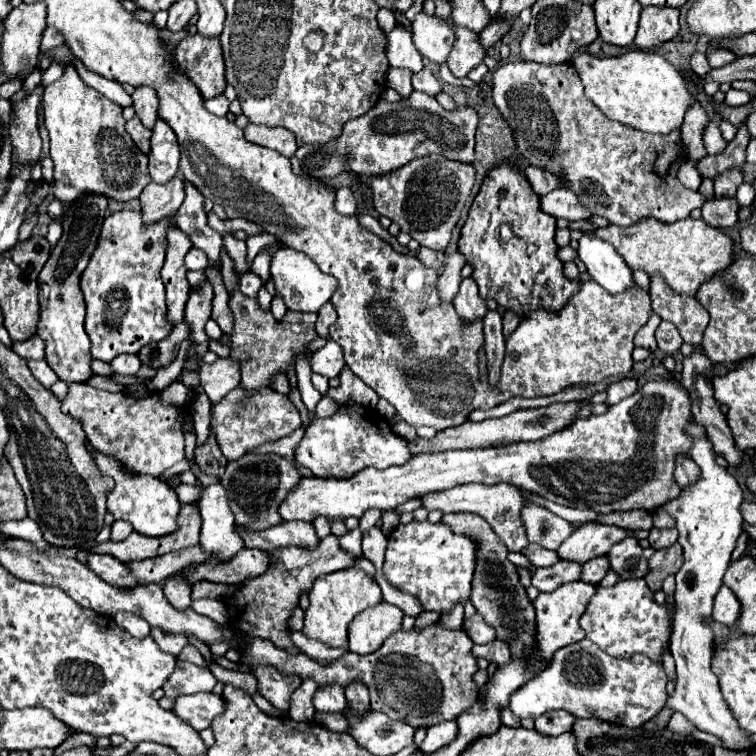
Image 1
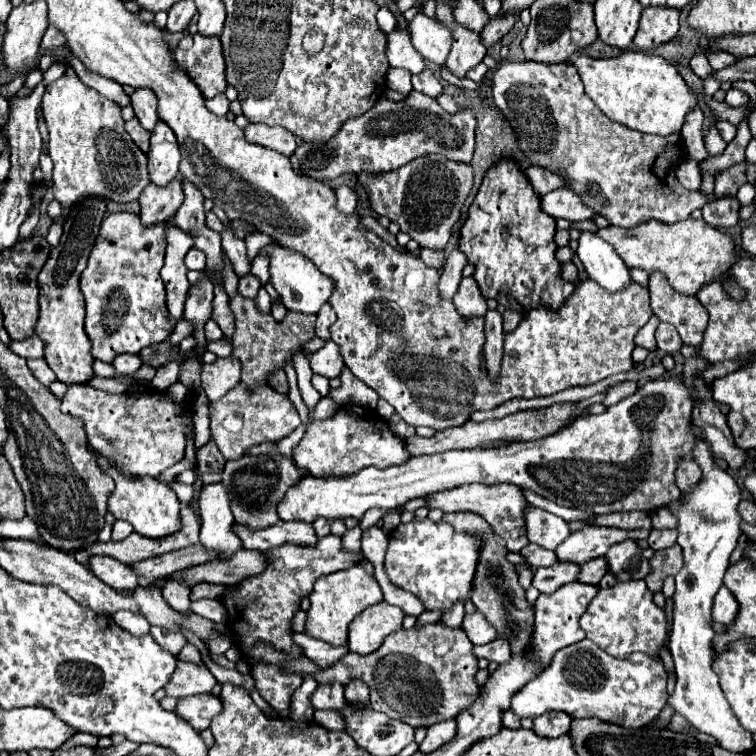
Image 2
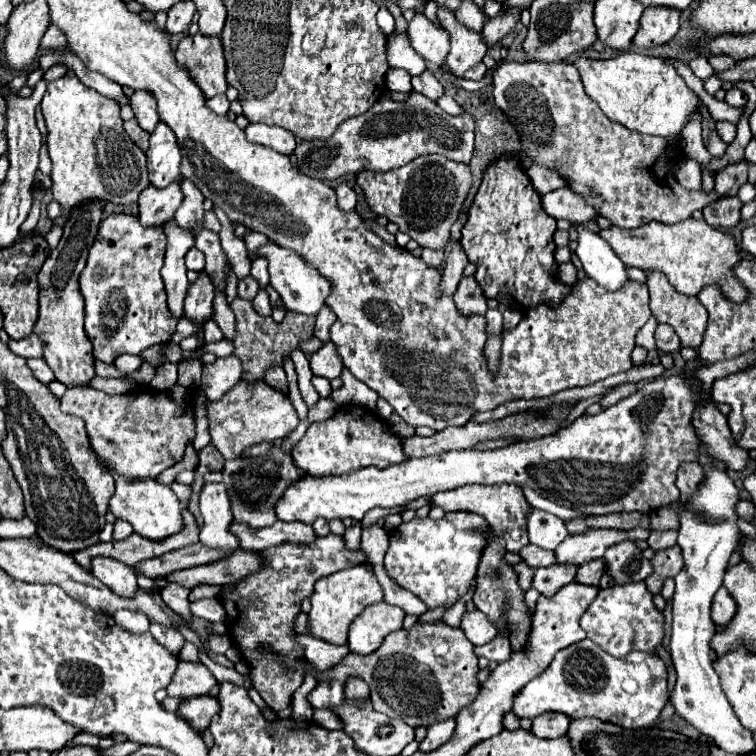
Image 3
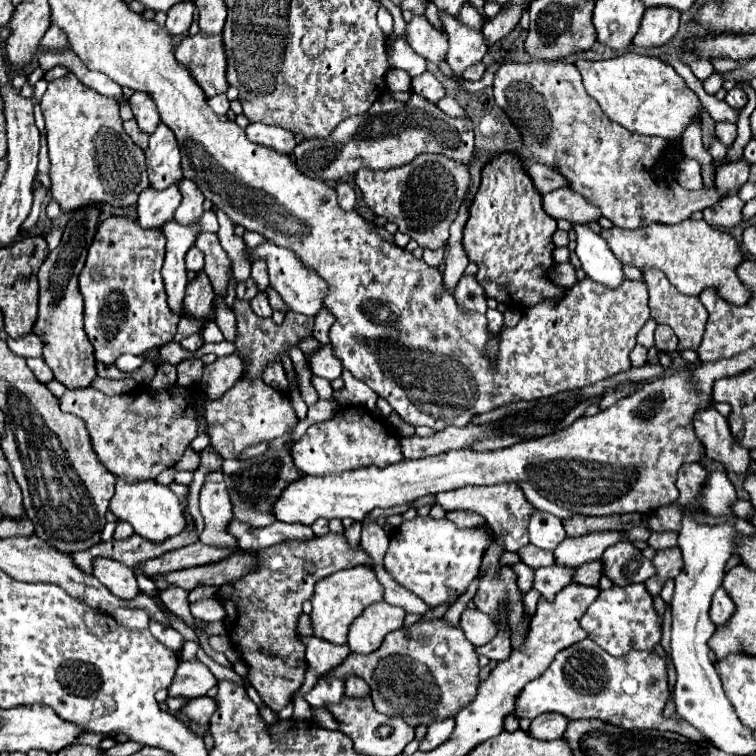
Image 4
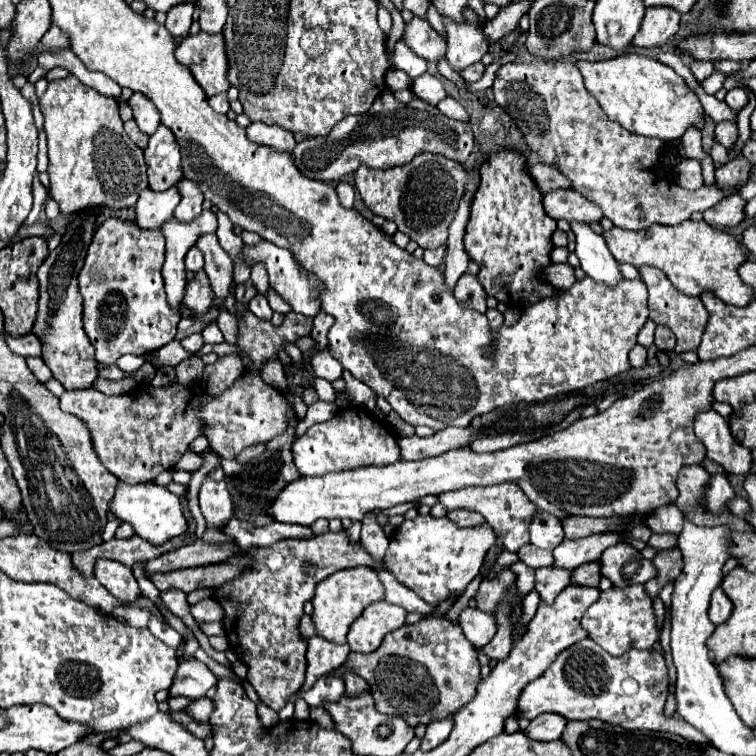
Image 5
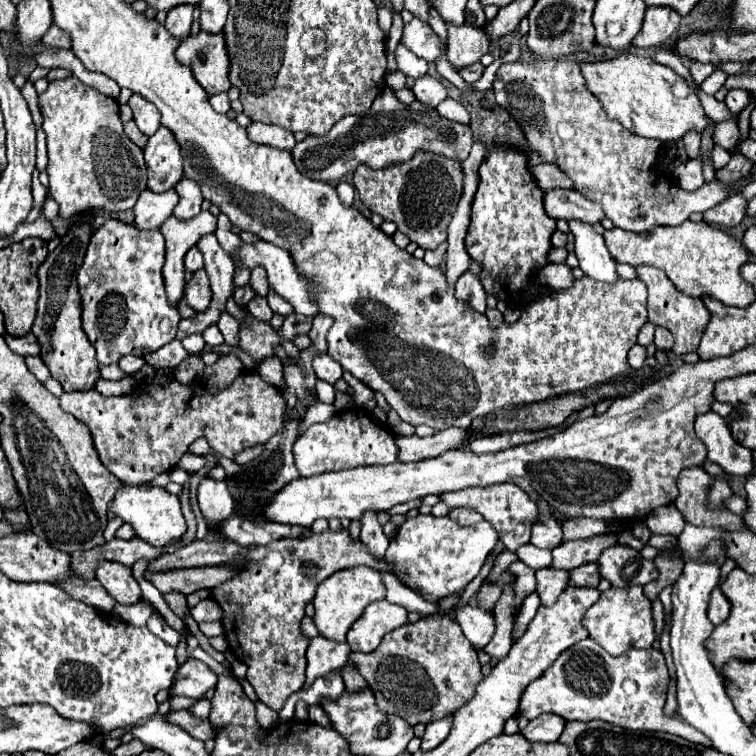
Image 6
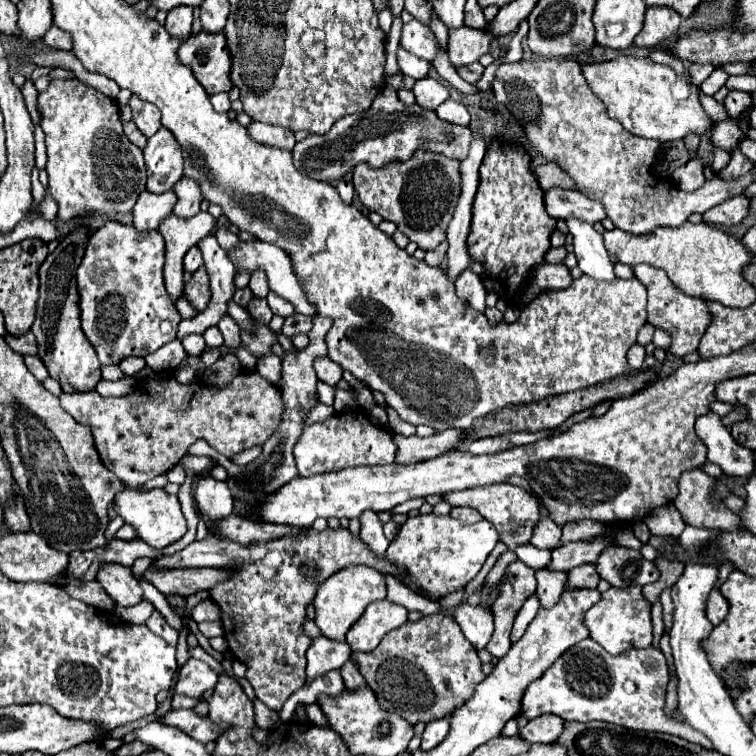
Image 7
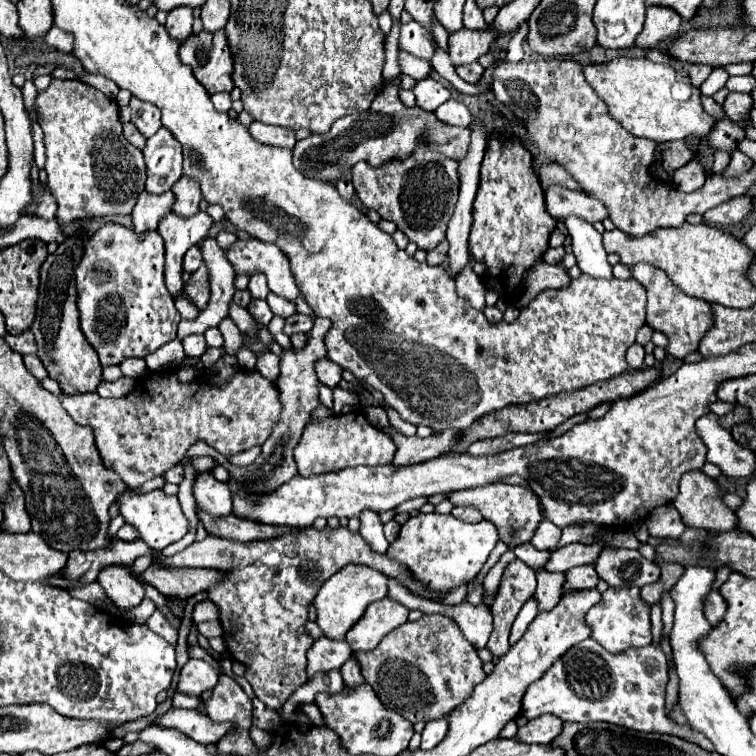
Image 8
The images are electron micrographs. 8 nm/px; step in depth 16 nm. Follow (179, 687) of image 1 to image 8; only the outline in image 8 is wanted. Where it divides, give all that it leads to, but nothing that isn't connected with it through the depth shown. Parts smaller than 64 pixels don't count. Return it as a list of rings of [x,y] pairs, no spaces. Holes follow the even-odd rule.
[[[188,660],[180,670],[180,680],[176,692],[200,696],[204,690],[212,690],[218,682],[218,672],[204,660]]]

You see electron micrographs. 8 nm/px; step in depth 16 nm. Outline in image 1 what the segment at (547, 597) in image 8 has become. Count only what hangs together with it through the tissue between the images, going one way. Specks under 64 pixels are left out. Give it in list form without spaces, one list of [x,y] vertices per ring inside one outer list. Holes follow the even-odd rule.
[[[560,560],[548,568],[536,568],[532,576],[532,586],[536,586],[540,592],[554,592],[558,586],[574,582],[578,578],[580,578],[580,564]]]

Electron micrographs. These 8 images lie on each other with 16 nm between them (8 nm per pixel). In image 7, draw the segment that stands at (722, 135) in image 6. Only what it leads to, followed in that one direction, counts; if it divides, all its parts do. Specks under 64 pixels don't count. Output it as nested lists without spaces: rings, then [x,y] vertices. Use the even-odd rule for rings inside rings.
[[[722,120],[714,124],[714,130],[710,134],[710,142],[714,148],[722,148],[726,152],[734,152],[740,144],[740,140],[744,140],[744,132],[740,130],[738,122],[732,120]]]

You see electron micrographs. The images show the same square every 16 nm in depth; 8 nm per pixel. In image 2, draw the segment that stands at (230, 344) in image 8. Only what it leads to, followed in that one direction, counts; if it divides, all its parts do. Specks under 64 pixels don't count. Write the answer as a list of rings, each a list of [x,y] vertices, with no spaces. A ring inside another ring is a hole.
[[[214,284],[214,314],[212,314],[212,320],[220,326],[224,336],[230,340],[232,332],[234,332],[234,316],[232,316],[232,310],[228,306],[228,296],[222,290],[220,284]]]

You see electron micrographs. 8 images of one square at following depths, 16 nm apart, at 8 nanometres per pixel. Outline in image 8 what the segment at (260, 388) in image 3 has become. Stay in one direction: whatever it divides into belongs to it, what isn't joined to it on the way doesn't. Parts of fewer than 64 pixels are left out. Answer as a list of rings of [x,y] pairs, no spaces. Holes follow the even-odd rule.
[[[240,368],[240,370],[232,376],[232,380],[226,382],[226,384],[216,384],[216,382],[212,382],[212,380],[206,380],[206,378],[202,378],[202,384],[200,384],[198,380],[194,380],[194,382],[180,382],[178,376],[176,376],[176,370],[162,370],[162,372],[152,372],[152,376],[146,376],[144,380],[140,378],[138,384],[136,384],[136,388],[134,388],[128,396],[124,396],[124,398],[100,398],[98,394],[76,394],[76,396],[60,396],[60,398],[62,398],[64,410],[72,416],[72,420],[74,420],[76,424],[80,424],[80,426],[90,426],[90,428],[94,430],[94,434],[96,434],[96,446],[98,446],[98,452],[100,452],[104,464],[106,464],[108,468],[116,470],[116,474],[128,484],[128,488],[138,488],[138,486],[142,486],[146,480],[152,480],[154,476],[160,476],[160,474],[164,474],[168,468],[180,464],[180,460],[184,458],[184,454],[188,452],[188,448],[190,448],[192,444],[196,444],[198,440],[204,440],[208,446],[212,446],[214,450],[218,450],[218,452],[224,454],[224,456],[244,452],[244,450],[248,450],[248,448],[252,448],[252,446],[262,446],[262,444],[266,442],[266,438],[270,436],[270,432],[272,432],[272,428],[274,428],[274,424],[276,424],[276,420],[278,420],[278,416],[280,416],[280,408],[282,408],[276,386],[274,386],[270,380],[266,380],[264,376],[260,376],[258,370],[242,370],[242,368]]]

